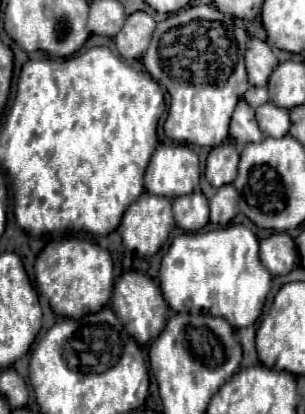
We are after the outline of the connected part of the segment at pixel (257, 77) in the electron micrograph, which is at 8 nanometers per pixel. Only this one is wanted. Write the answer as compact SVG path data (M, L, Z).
M250 39L246 47L246 71L250 85L266 85L270 73L278 65L272 49L262 39Z

